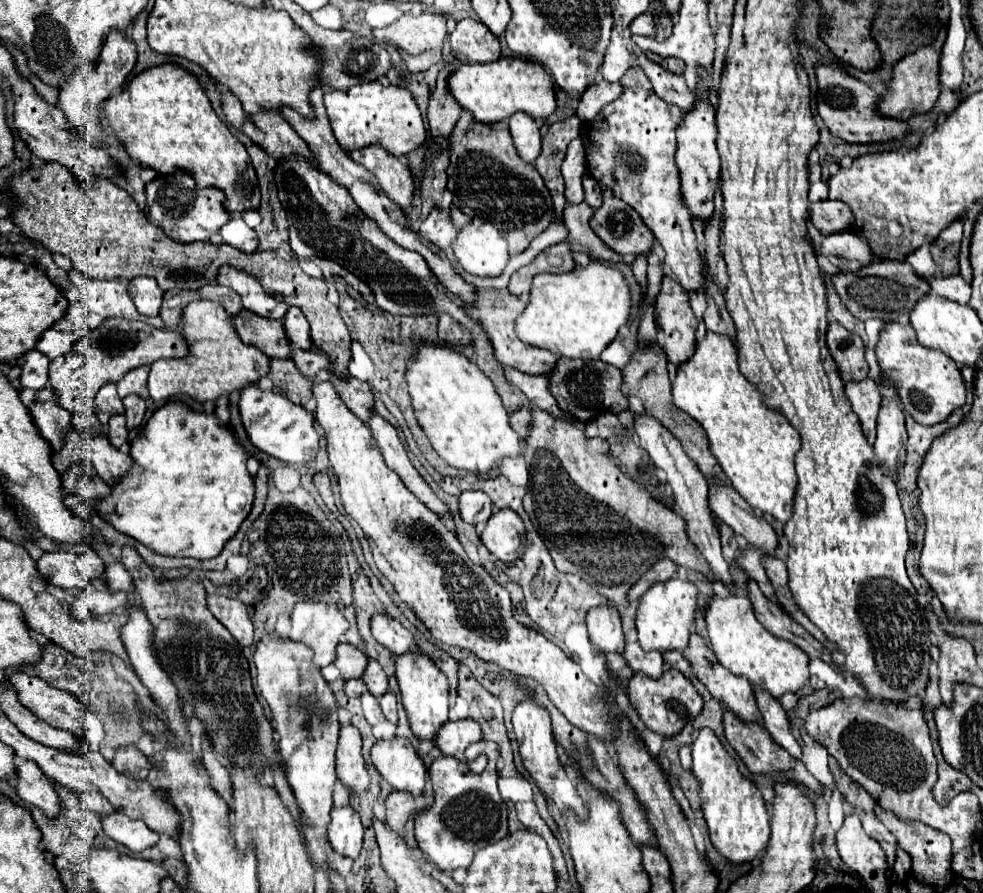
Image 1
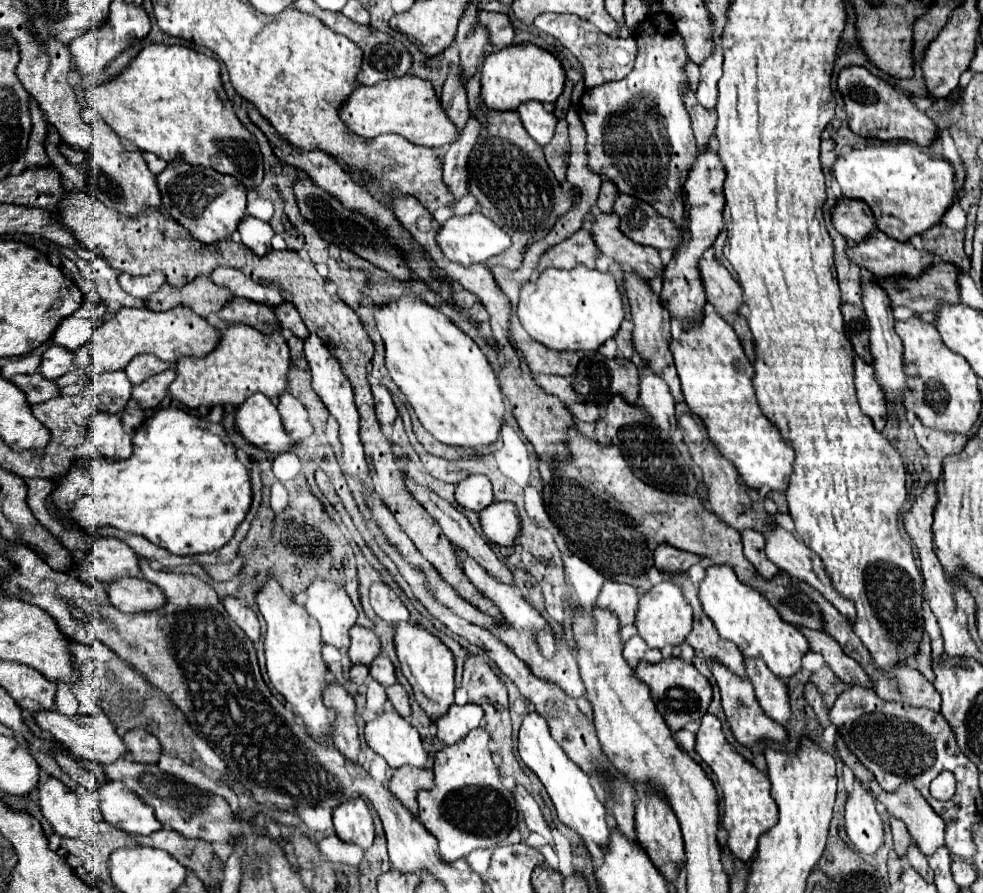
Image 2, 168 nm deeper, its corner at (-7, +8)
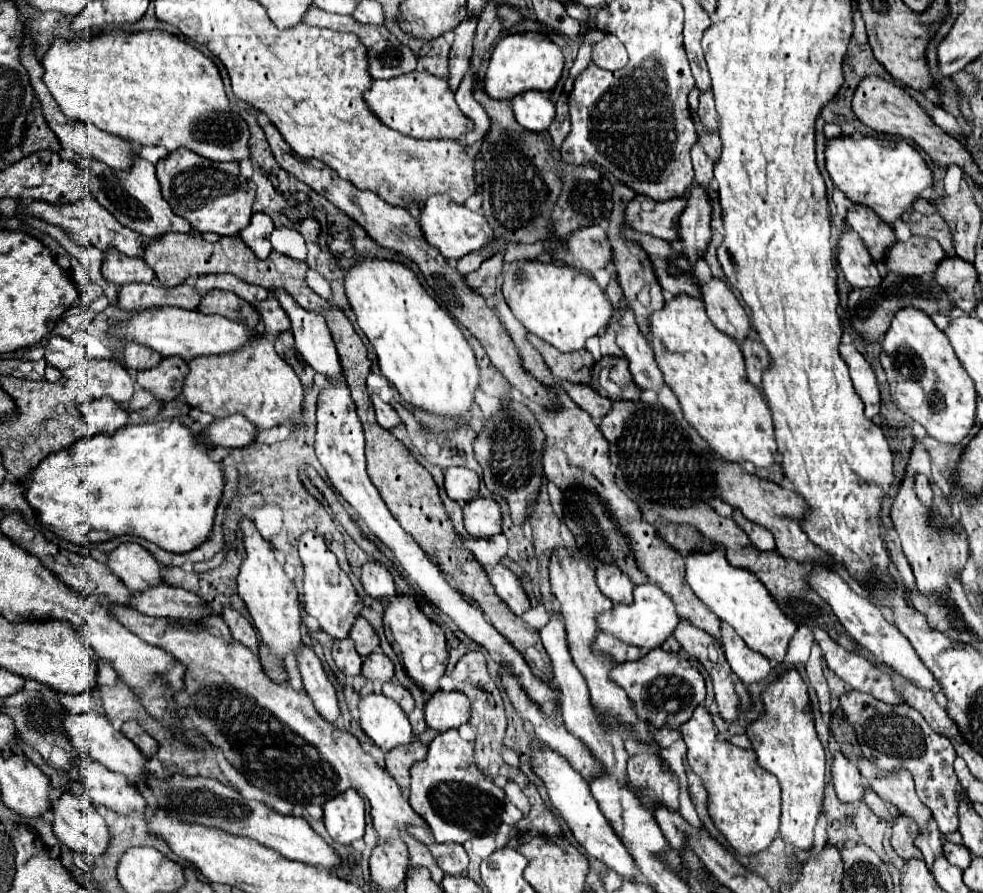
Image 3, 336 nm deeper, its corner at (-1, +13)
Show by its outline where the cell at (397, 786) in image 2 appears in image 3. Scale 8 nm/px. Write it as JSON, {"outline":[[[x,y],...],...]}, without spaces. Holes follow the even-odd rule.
{"outline":[[[412,741],[408,747],[394,747],[386,753],[386,771],[396,779],[396,783],[402,789],[408,789],[410,785],[410,767],[416,761],[422,761],[426,757],[428,747],[420,741]]]}

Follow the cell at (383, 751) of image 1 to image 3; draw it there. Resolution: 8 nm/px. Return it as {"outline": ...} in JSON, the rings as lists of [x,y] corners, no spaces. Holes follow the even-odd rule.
{"outline":[[[370,693],[360,699],[360,727],[384,751],[412,741],[412,729],[400,705],[382,693]]]}

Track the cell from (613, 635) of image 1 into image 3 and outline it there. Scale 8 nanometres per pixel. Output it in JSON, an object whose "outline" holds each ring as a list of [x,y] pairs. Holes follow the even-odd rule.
{"outline":[[[598,565],[596,567],[596,581],[600,591],[612,599],[612,603],[632,603],[632,589],[634,583],[624,575],[618,567],[612,565]]]}

